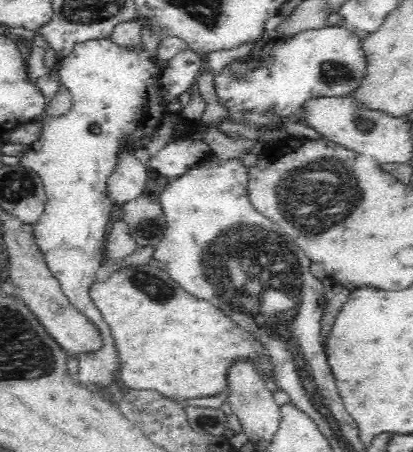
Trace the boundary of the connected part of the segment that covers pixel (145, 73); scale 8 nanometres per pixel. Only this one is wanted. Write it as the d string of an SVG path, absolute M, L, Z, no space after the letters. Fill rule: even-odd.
M154 26L142 27L144 50L137 54L131 48L123 48L112 40L88 40L74 46L74 50L65 57L59 58L58 78L70 91L73 106L64 116L43 115L40 136L26 148L27 153L20 160L25 167L35 170L43 180L47 194L47 204L40 220L34 224L34 241L45 259L48 273L56 279L61 291L70 301L72 307L79 310L98 329L102 337L102 348L87 353L78 353L78 375L76 381L84 387L95 390L106 390L114 384L118 374L118 357L115 345L102 313L90 300L87 294L90 285L97 281L97 272L104 259L107 226L112 222L110 216L117 207L109 199L107 178L117 163L118 148L122 145L136 148L144 147L147 141L153 140L159 120L166 109L161 102L159 76L164 64L155 60L157 42L165 35L155 32Z

